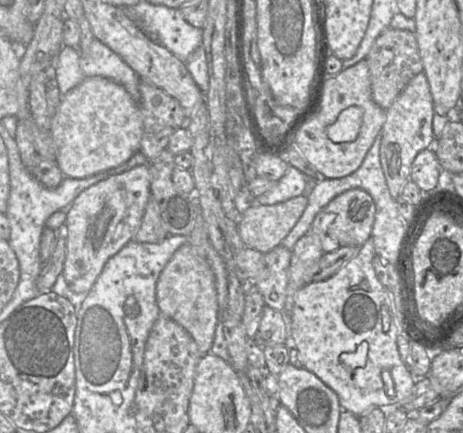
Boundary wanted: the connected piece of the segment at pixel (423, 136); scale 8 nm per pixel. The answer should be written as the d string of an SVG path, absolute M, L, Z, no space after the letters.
M425 73L415 75L386 110L381 130L380 163L390 195L396 200L410 180L411 166L416 155L435 142L432 131L434 104Z

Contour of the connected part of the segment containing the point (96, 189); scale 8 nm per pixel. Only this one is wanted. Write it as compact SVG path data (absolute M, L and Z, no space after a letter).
M146 163L98 181L74 199L66 210L63 227L66 254L61 273L73 293L87 294L108 259L133 240L150 197L150 170Z

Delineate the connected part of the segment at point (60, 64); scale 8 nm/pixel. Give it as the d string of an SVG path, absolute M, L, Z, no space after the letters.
M64 45L57 58L56 79L61 96L79 85L86 77L79 65L79 49Z

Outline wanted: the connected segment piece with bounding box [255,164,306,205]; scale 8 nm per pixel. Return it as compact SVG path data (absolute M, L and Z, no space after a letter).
M288 164L285 174L275 187L255 198L255 204L273 205L302 195L306 186L306 175Z

